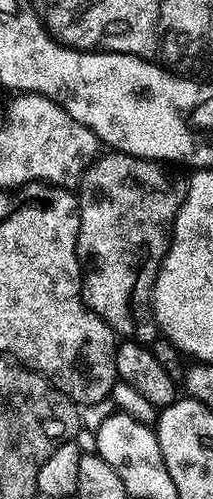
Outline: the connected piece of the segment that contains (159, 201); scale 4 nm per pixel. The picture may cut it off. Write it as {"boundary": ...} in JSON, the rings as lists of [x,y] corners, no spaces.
{"boundary":[[[111,150],[99,154],[76,188],[80,211],[78,261],[83,269],[82,300],[113,329],[115,336],[147,345],[153,344],[159,334],[152,306],[154,284],[158,282],[158,271],[166,256],[162,247],[167,250],[170,247],[174,219],[178,216],[178,206],[182,204],[184,194],[183,184],[178,184],[165,170],[169,171],[161,162],[153,159],[141,159]]]}

